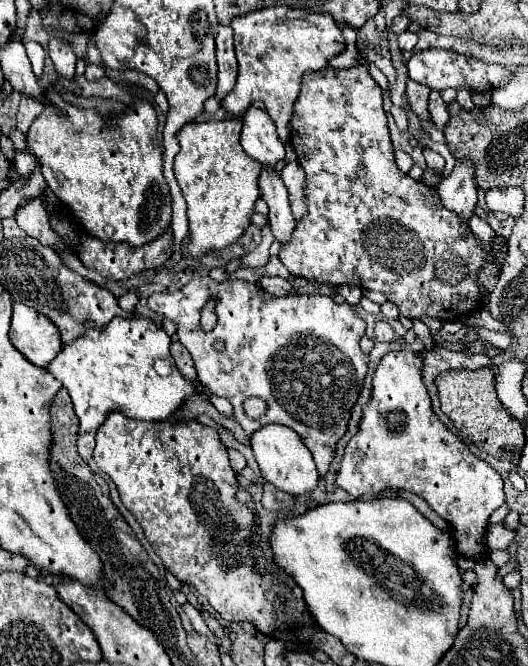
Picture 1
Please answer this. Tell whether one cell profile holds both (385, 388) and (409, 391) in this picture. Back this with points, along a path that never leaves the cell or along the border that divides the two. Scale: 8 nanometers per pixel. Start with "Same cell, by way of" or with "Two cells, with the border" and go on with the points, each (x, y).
Same cell, by way of (398, 390)

